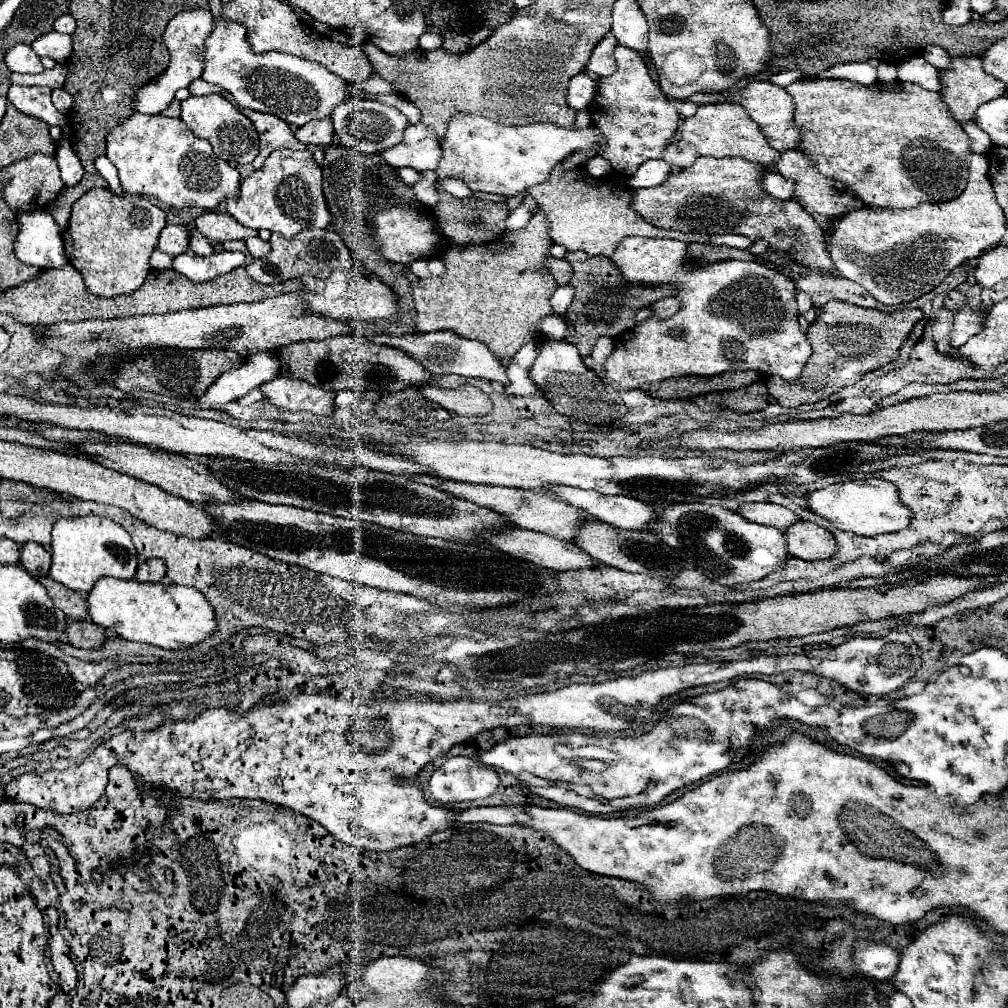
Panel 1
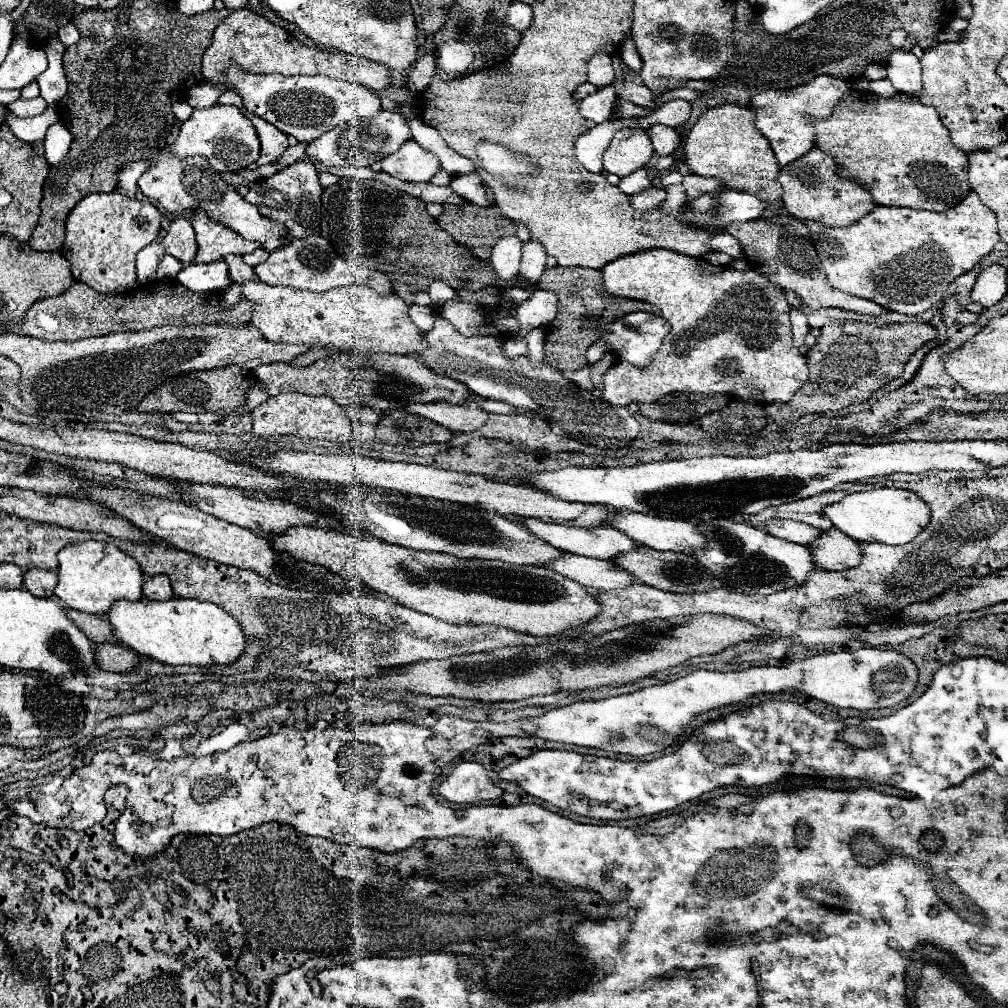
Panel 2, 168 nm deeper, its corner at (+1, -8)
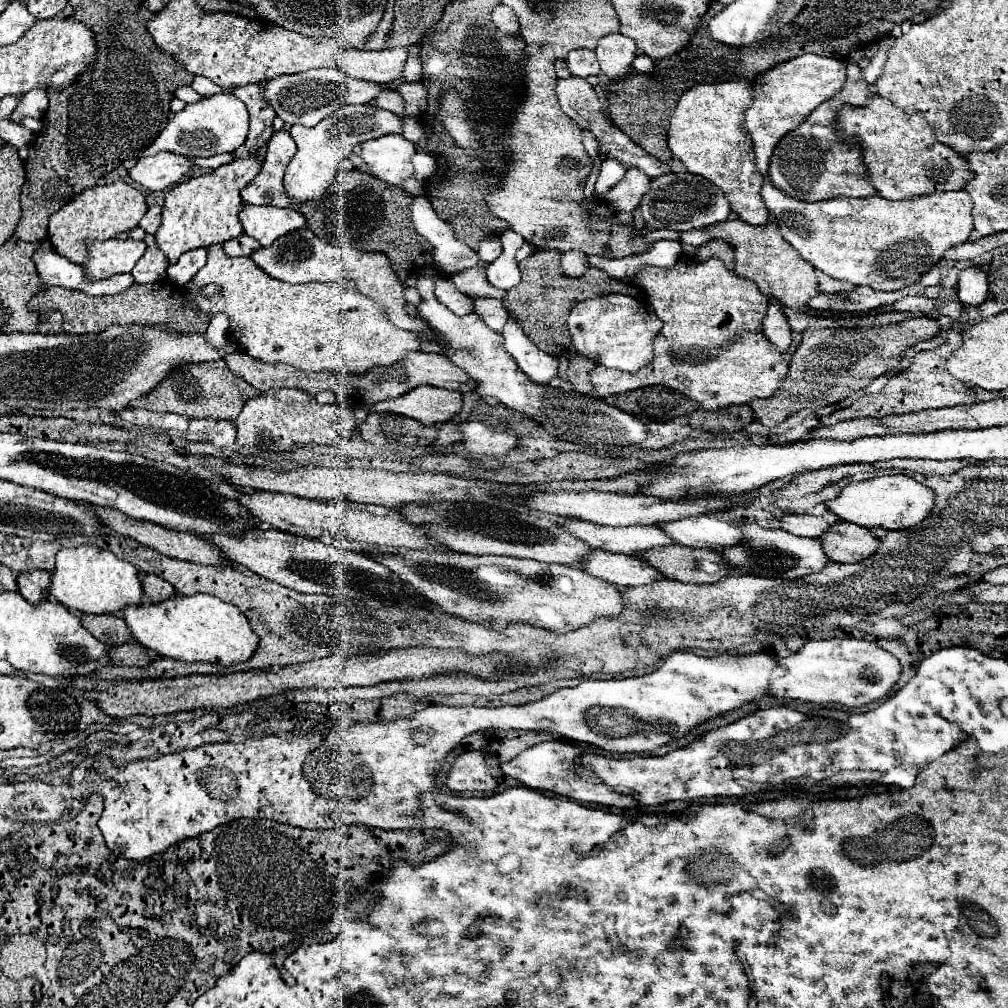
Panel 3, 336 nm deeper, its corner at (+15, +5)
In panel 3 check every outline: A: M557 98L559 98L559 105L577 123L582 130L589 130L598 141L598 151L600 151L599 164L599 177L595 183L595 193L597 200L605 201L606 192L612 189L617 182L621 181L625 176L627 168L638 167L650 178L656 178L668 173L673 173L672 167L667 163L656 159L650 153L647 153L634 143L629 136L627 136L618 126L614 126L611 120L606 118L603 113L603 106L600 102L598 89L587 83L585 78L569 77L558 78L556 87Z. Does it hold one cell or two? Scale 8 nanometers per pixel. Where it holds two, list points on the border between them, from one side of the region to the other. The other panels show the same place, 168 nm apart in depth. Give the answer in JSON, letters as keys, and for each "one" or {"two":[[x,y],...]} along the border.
{"A":{"two":[[601,158],[615,158],[622,162],[626,168]]}}

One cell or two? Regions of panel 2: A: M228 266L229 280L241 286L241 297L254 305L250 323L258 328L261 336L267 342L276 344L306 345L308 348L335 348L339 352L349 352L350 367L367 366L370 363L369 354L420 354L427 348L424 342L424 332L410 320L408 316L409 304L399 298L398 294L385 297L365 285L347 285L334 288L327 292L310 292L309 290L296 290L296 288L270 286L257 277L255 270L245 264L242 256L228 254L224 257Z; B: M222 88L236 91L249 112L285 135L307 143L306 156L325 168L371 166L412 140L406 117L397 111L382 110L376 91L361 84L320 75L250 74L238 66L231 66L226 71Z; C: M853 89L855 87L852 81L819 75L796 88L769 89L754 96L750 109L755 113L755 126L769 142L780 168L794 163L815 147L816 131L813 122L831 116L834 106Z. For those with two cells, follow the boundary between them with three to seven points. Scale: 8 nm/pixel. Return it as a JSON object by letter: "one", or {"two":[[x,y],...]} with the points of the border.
{"A":"one","B":{"two":[[381,110],[370,117],[350,119],[346,122],[338,123],[307,143]]},"C":"one"}

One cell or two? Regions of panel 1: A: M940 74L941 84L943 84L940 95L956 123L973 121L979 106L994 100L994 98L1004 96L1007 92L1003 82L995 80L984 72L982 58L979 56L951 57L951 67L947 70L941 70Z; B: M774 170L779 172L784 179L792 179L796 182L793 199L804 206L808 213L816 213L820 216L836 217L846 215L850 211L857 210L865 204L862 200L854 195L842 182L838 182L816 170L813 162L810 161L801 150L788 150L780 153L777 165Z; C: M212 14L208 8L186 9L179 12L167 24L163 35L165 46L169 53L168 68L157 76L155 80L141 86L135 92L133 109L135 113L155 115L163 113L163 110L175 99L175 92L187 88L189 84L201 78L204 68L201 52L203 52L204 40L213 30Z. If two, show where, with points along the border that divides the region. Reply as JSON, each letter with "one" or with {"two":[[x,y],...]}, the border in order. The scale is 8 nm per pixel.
{"A":"one","B":"one","C":"one"}

